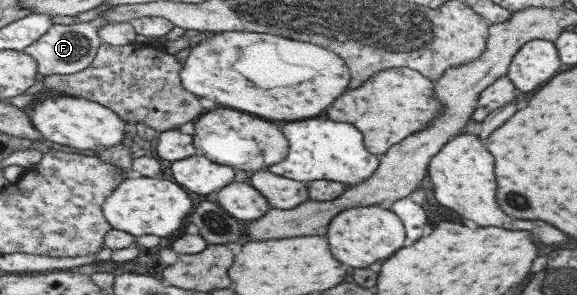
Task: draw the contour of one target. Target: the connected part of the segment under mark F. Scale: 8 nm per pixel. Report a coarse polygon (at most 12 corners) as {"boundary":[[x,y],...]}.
{"boundary":[[104,19],[52,24],[23,52],[43,77],[78,73]]}

